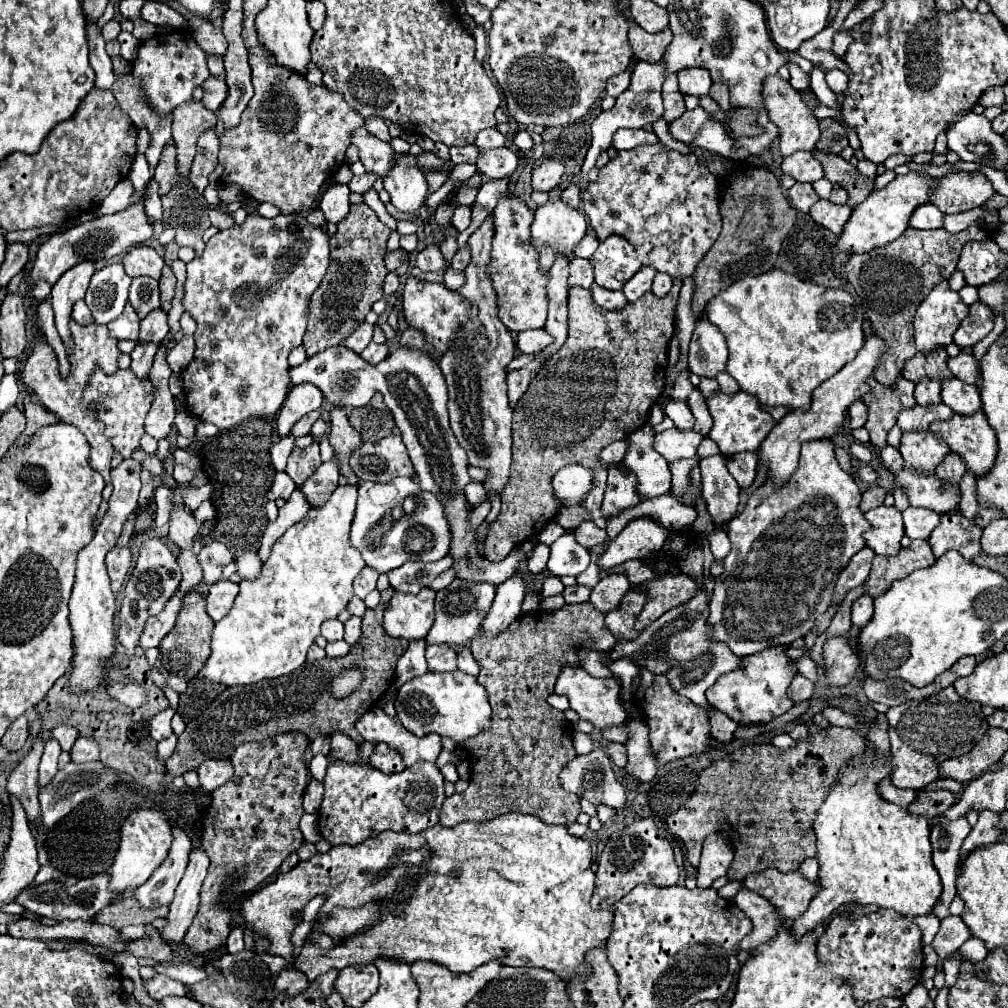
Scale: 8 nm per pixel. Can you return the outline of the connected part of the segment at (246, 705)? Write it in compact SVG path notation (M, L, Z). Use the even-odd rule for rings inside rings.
M392 588L384 590L380 604L374 610L366 610L362 618L362 640L358 640L356 646L352 646L346 656L304 662L300 670L294 670L294 674L286 674L284 678L272 678L256 682L252 686L224 688L224 692L220 692L220 696L216 696L216 700L198 718L190 720L186 724L186 730L178 736L176 750L172 758L166 760L164 790L170 790L172 780L176 776L194 770L203 760L230 758L232 752L244 742L262 742L292 730L304 732L310 740L314 740L318 734L330 736L334 732L344 732L356 742L362 742L362 738L356 734L354 724L382 698L382 694L392 682L398 656L402 656L408 648L408 640L394 640L382 628L382 614L392 594L394 594ZM354 664L356 668L364 670L362 686L348 698L342 700L332 698L330 680L336 674L352 668Z

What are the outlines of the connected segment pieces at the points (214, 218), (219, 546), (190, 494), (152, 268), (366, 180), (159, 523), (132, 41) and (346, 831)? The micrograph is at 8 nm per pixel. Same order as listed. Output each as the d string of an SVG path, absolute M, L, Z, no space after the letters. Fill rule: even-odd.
M212 208L212 210L208 212L208 216L210 216L210 222L212 222L212 226L216 226L218 230L224 230L224 228L230 228L230 226L234 226L234 220L232 220L232 216L230 216L230 214L226 214L226 212L220 212L218 208Z
M210 542L200 550L198 560L204 570L204 582L214 584L222 576L222 568L226 564L230 564L234 560L234 556L222 542Z
M204 484L200 488L194 488L194 490L182 490L182 500L186 502L186 506L190 510L196 510L204 500L208 500L212 494L212 486L210 484Z
M136 246L130 248L122 260L124 270L128 276L150 276L154 280L160 278L160 270L164 266L162 256L150 246Z
M364 172L362 176L352 176L352 180L348 182L348 188L350 188L352 192L364 194L368 188L372 188L372 184L374 184L376 178L378 178L378 176L372 174L372 172Z
M160 486L154 492L154 504L156 504L156 528L162 528L170 520L170 514L174 508L168 486Z
M120 32L118 34L118 42L122 44L120 48L120 56L128 62L134 62L138 56L138 48L140 48L140 40L136 40L130 32Z
M332 762L328 766L328 774L324 780L324 800L318 810L318 828L320 836L328 840L332 846L340 844L362 844L368 838L374 838L376 834L384 830L394 832L422 832L434 824L438 824L440 806L444 802L444 778L436 764L428 762L416 762L412 768L406 768L396 774L384 774L376 770L370 764L346 764L346 762Z

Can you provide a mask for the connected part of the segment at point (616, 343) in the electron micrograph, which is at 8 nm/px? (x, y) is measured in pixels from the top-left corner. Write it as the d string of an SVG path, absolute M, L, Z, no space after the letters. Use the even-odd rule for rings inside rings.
M674 282L666 298L656 298L652 292L644 294L636 302L628 304L620 312L606 312L594 300L586 288L570 288L568 298L568 340L564 346L552 354L540 372L532 378L528 390L514 406L512 420L512 476L502 494L502 510L492 524L484 540L484 556L492 562L504 560L516 546L534 538L552 518L556 516L560 504L552 494L552 476L564 464L582 464L596 470L594 488L586 500L590 512L602 506L602 496L606 488L606 470L600 468L600 450L616 440L628 438L634 430L648 422L648 410L664 390L664 374L668 368L668 342L674 332L674 308L678 302L682 282Z

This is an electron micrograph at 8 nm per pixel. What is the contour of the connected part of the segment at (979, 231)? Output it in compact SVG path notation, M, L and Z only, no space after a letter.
M970 226L964 232L950 234L948 230L918 230L908 227L894 242L874 248L864 254L852 254L846 264L846 278L854 286L870 326L878 338L884 338L886 352L876 364L874 378L886 386L892 386L900 376L900 366L906 358L916 354L912 318L922 298L942 280L948 280L956 270L962 246L970 240L982 240L990 236L990 230Z

